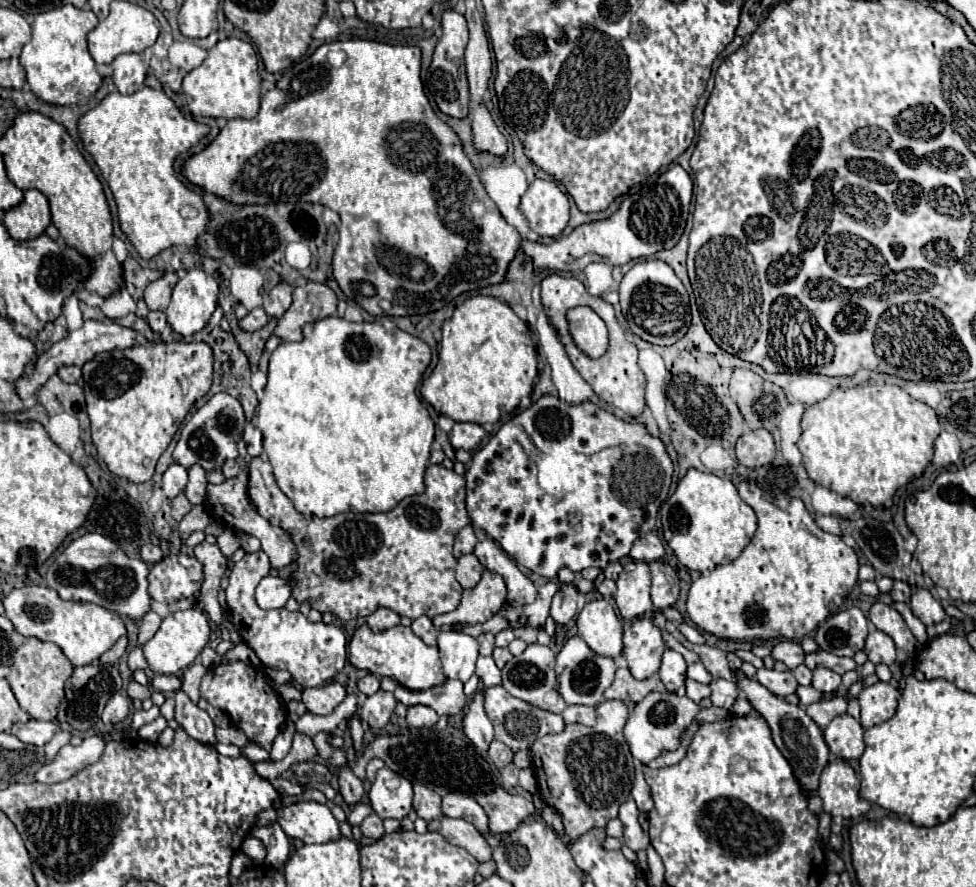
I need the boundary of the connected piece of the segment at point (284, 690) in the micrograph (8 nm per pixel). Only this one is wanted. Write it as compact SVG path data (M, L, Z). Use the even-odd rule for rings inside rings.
M283 685L277 691L278 696L284 703L288 703L292 700L301 700L301 692L295 689L291 685Z

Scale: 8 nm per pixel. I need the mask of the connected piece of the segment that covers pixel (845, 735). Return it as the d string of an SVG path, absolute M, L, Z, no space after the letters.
M841 715L835 717L829 727L823 731L825 741L829 745L829 751L839 757L839 759L859 759L865 751L865 741L863 741L863 727L857 719L851 715Z

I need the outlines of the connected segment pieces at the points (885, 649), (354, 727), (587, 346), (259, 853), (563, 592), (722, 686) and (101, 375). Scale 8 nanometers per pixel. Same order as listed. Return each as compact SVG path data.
M877 629L867 635L863 651L865 651L867 659L869 659L871 663L875 663L875 665L877 665L877 663L889 665L889 663L893 663L895 657L897 657L897 649L895 649L893 639L887 637L885 633L877 631Z
M352 717L348 720L348 729L351 733L355 751L361 751L364 730L359 719Z
M573 307L567 311L569 335L575 345L591 359L599 359L607 351L607 329L591 307Z
M249 835L249 837L243 841L241 851L243 851L251 861L255 861L255 863L263 863L263 861L265 861L265 847L263 847L263 843L261 843L257 837L253 837L253 835Z
M563 585L555 597L553 597L553 603L551 603L551 617L555 619L555 623L569 623L575 613L577 613L577 589L575 585Z
M715 679L711 685L711 701L715 707L721 707L721 709L731 709L737 695L739 695L739 689L733 681L725 681L725 679Z
M173 341L173 343L167 343L167 345L159 343L159 345L153 345L153 347L139 345L137 349L123 349L123 351L113 351L113 353L101 353L101 357L95 357L93 361L87 361L83 365L83 391L85 391L85 401L87 401L87 413L89 413L89 419L91 419L91 435L93 435L93 445L97 447L97 455L99 455L99 459L105 461L107 469L113 475L127 477L133 483L145 483L145 481L149 481L153 477L153 473L155 473L157 459L169 447L169 443L171 443L173 435L177 433L179 425L183 423L185 415L189 413L189 409L193 407L193 403L197 399L201 399L209 391L211 377L213 377L213 353L211 353L211 349L209 349L207 343L177 343L177 341Z

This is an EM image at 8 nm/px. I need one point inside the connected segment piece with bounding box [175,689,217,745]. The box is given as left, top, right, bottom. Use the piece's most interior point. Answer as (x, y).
(195, 721)

